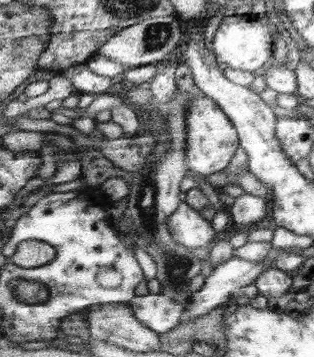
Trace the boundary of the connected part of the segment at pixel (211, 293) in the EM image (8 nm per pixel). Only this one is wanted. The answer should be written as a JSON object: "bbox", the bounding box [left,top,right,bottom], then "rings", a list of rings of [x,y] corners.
{"bbox":[182,248,283,322],"rings":[[[273,248],[265,261],[247,261],[234,256],[230,261],[215,267],[213,274],[206,278],[201,291],[195,292],[192,300],[185,305],[182,322],[207,315],[215,308],[229,303],[235,295],[241,293],[243,287],[254,284],[268,270],[267,266],[274,267],[279,253],[283,252],[279,248]]]}

